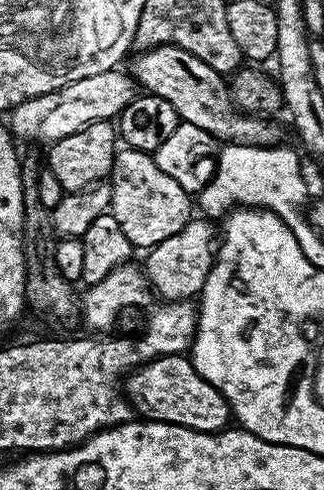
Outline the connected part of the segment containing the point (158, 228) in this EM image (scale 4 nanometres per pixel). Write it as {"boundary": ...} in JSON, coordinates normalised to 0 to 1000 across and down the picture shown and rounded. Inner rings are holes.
{"boundary":[[[410,300],[361,306],[346,333],[346,420],[340,435],[377,459],[377,476],[407,494],[410,506],[466,508],[549,476],[599,439],[599,406],[562,386],[537,361],[488,345],[478,322],[454,308],[417,308]]]}

